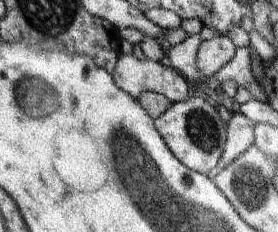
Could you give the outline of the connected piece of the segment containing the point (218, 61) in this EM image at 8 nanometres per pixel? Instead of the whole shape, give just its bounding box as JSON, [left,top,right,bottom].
[196,36,236,79]

